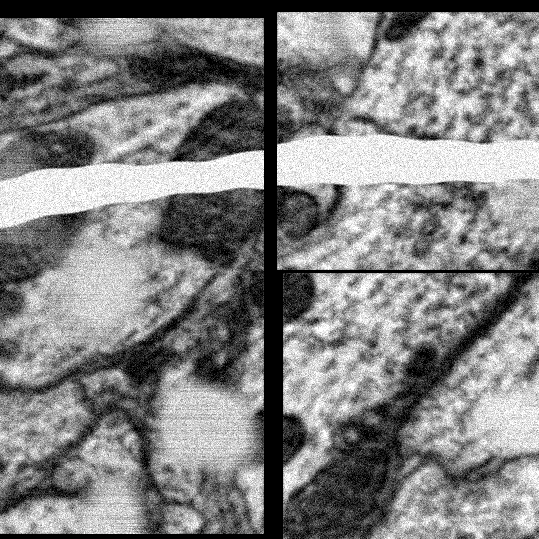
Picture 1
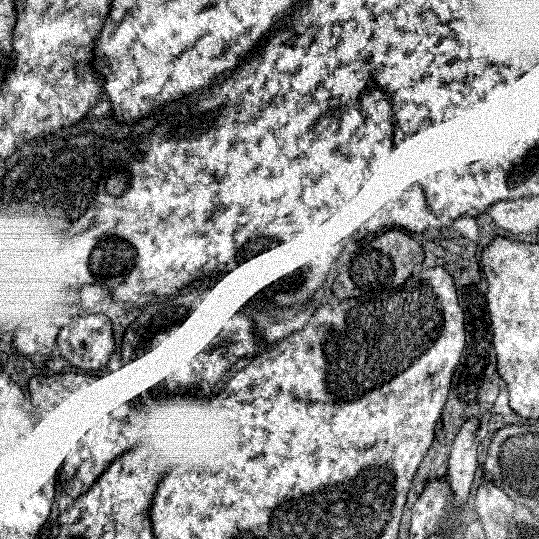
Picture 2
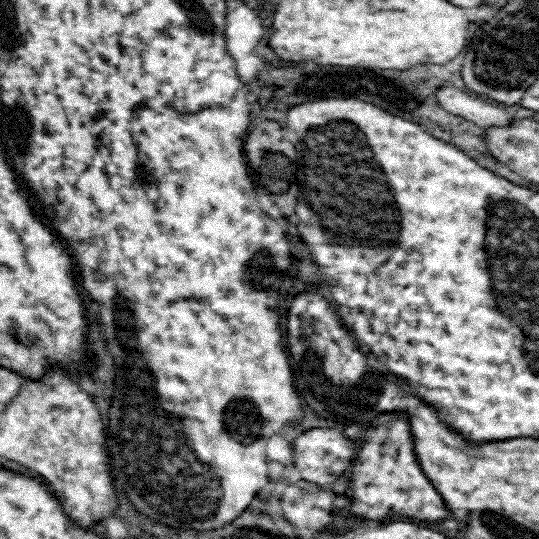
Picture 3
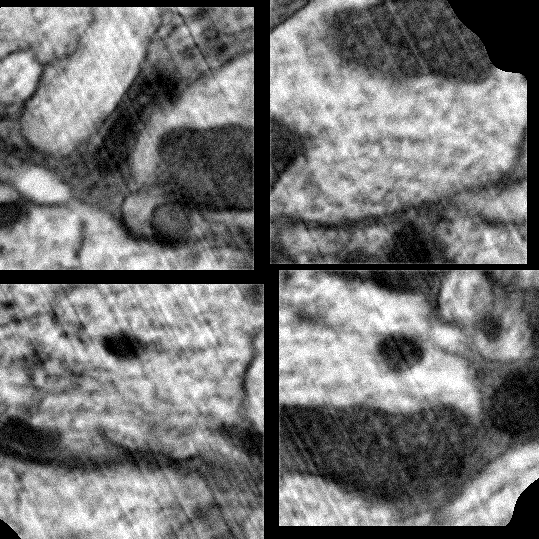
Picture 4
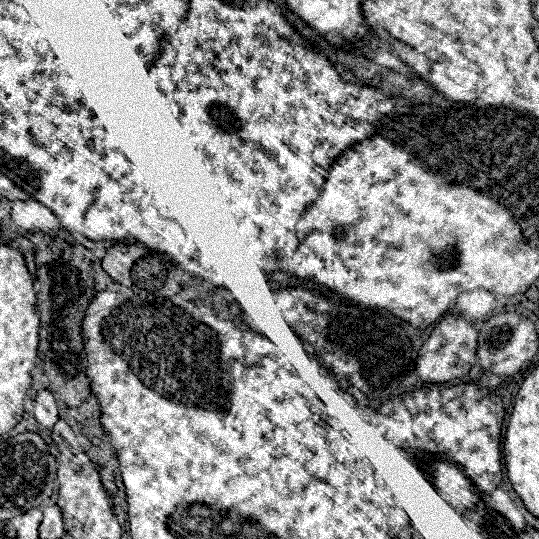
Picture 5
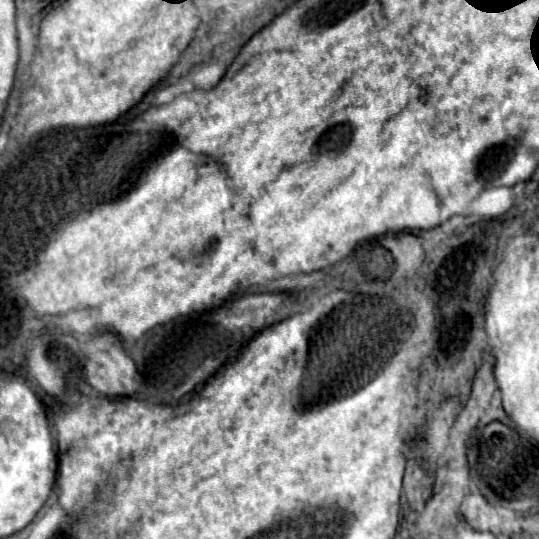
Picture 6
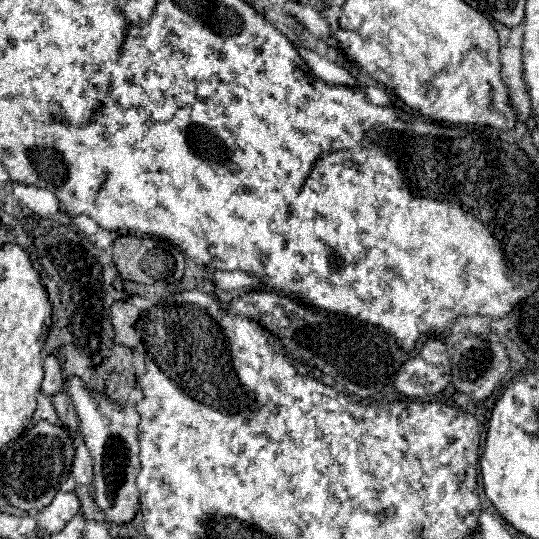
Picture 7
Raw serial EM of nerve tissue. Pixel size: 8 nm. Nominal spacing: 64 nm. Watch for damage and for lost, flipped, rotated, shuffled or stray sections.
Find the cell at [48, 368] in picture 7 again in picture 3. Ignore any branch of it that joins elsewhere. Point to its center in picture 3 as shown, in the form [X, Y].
[452, 99]

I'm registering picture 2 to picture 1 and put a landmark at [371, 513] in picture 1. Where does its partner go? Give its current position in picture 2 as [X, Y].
[32, 158]

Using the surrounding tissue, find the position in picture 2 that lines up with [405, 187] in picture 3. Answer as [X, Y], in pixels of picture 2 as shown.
[386, 401]

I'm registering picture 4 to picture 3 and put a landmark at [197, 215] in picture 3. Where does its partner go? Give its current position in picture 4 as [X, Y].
[180, 320]

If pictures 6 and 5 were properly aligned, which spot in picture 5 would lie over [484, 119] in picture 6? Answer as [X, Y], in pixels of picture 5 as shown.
[33, 135]

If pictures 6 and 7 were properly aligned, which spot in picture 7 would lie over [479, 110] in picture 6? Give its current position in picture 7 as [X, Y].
[59, 110]

